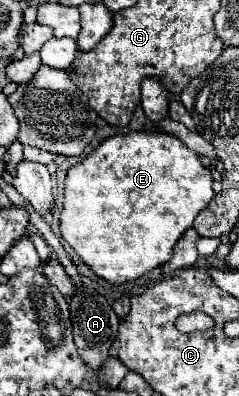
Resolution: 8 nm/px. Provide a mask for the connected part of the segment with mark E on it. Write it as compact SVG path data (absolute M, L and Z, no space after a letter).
M129 132L101 142L83 162L75 164L65 178L65 198L59 218L61 238L77 252L99 278L111 284L133 282L149 270L163 266L177 240L191 228L195 216L209 204L213 194L213 178L209 168L203 168L197 154L181 140L165 132Z

